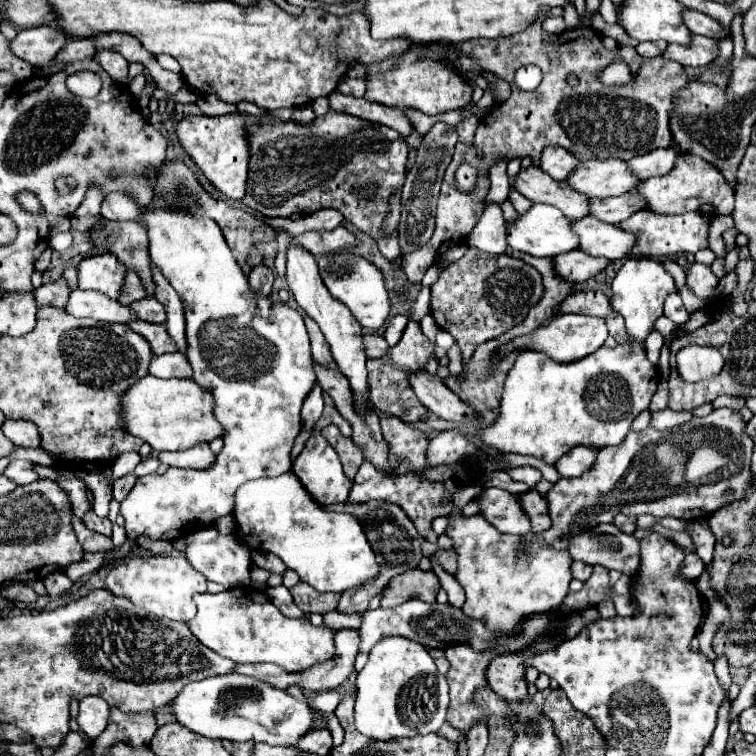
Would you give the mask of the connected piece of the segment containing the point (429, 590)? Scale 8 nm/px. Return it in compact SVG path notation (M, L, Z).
M409 569L391 579L389 589L381 601L381 607L395 607L409 599L421 599L425 603L435 603L437 591L441 589L439 577L433 571Z

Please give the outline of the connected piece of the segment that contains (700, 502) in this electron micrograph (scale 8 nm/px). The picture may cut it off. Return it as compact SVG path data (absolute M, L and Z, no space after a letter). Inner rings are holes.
M715 409L711 415L707 415L703 419L693 417L683 427L675 427L675 429L667 429L667 431L657 431L653 427L647 427L643 431L629 431L627 439L621 445L599 449L595 467L591 471L587 471L583 477L561 479L559 483L555 483L555 501L565 501L565 527L563 529L571 529L573 535L579 535L585 529L597 527L601 523L613 523L617 513L627 513L627 515L649 513L657 519L669 515L669 517L685 519L685 521L703 519L745 497L745 491L753 485L753 473L751 473L753 449L755 449L755 443L745 433L745 421L743 421L741 413L731 411L731 409ZM699 445L715 447L721 455L727 457L727 465L699 481L689 483L689 481L685 481L685 465ZM725 493L731 493L731 497L725 499Z

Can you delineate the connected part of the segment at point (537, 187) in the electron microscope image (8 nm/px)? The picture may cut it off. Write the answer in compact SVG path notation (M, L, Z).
M537 167L521 169L517 175L517 191L533 203L547 203L561 209L571 221L583 219L591 213L589 197L569 187L565 181L555 181Z

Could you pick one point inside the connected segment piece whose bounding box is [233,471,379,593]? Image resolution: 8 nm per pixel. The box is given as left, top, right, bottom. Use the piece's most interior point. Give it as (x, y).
(328, 550)

